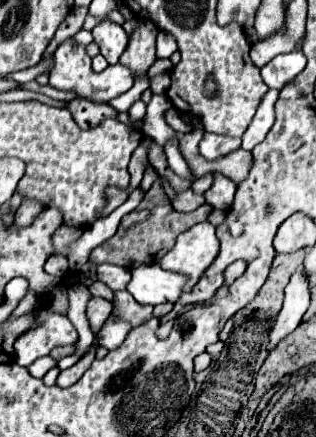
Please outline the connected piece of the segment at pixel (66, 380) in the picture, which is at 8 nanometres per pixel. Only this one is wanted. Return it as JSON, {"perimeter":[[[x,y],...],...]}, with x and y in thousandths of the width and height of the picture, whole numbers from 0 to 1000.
{"perimeter":[[[297,787],[297,792],[285,792],[278,796],[278,805],[234,833],[234,838],[222,838],[222,842],[209,842],[203,851],[190,851],[190,860],[184,860],[184,870],[177,870],[177,883],[196,883],[196,888],[209,888],[209,883],[228,883],[228,879],[241,879],[247,870],[253,870],[253,860],[272,851],[272,842],[297,828],[297,815],[304,815],[304,796],[310,796],[310,787]]]}

